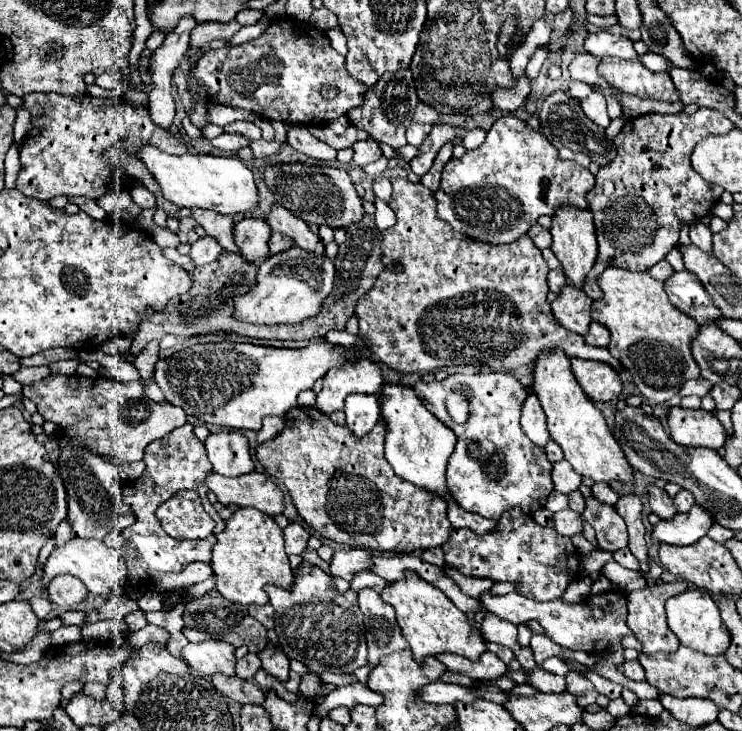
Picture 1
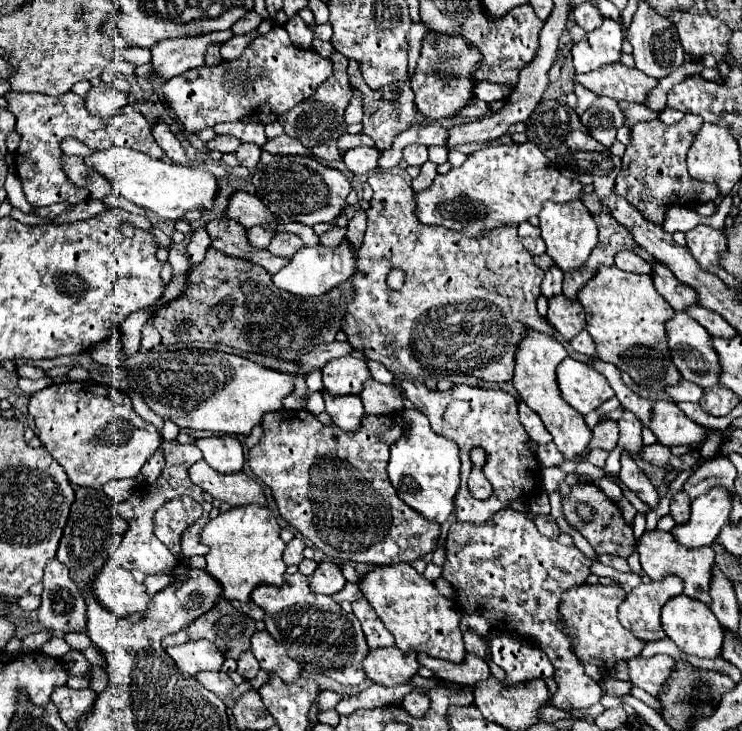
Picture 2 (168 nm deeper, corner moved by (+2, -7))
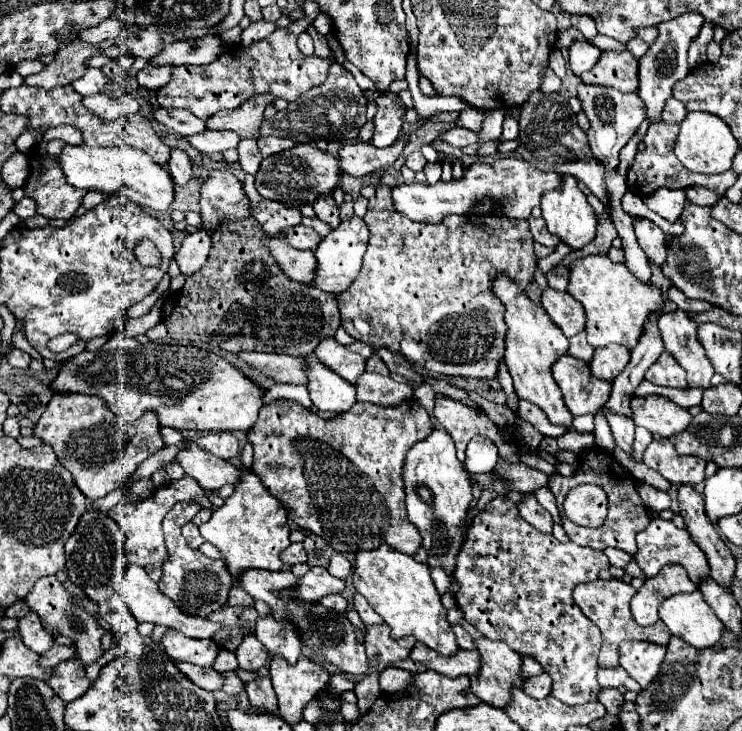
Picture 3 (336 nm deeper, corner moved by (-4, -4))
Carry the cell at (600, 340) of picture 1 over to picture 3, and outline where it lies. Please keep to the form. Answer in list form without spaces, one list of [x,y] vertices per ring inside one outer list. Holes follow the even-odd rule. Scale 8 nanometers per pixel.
[[[582,331],[580,335],[574,335],[574,337],[570,339],[568,355],[574,355],[576,359],[582,359],[582,361],[590,363],[590,361],[592,361],[592,355],[594,355],[594,347],[588,343],[588,339],[586,339],[584,333],[586,333],[586,331]]]

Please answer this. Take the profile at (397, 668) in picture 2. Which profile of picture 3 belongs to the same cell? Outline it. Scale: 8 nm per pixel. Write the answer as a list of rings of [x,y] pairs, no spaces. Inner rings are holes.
[[[388,625],[368,627],[366,631],[366,655],[370,663],[380,667],[396,665],[410,657],[416,639],[392,639]]]

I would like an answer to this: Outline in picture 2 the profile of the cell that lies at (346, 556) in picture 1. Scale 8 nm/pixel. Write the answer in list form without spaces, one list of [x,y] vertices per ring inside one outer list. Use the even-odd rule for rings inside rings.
[[[334,562],[318,564],[316,572],[310,576],[310,590],[312,594],[326,594],[332,596],[344,588],[344,578],[340,566]]]

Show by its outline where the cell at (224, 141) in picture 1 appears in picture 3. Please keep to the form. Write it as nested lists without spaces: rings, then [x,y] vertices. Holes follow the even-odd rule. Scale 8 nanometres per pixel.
[[[204,131],[200,135],[186,137],[200,153],[224,153],[226,149],[238,147],[240,137],[234,131]]]

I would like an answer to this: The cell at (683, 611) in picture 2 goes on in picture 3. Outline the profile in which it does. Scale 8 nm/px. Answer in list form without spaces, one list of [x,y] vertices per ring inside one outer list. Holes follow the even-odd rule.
[[[700,591],[678,593],[660,605],[660,619],[672,635],[684,639],[696,649],[712,647],[720,641],[724,625],[704,603]]]

